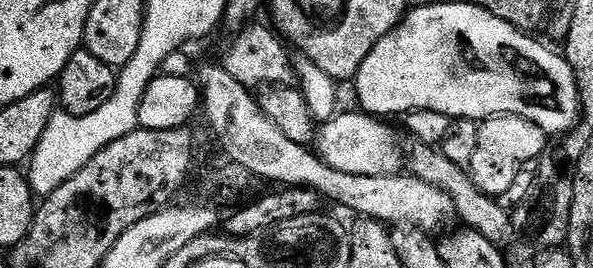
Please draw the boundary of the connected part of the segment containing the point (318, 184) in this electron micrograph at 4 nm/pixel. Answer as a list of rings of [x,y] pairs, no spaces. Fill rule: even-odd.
[[[220,62],[209,63],[206,67],[198,68],[197,83],[203,92],[203,115],[209,122],[209,127],[213,130],[215,138],[221,142],[221,147],[225,150],[224,158],[228,162],[243,165],[251,173],[257,175],[262,181],[268,181],[273,185],[284,185],[286,187],[310,187],[326,200],[338,203],[341,207],[346,207],[349,211],[354,211],[354,216],[366,219],[377,219],[386,225],[400,225],[405,229],[416,229],[426,233],[436,232],[436,227],[441,227],[450,218],[454,218],[453,202],[447,193],[419,181],[413,175],[402,173],[400,175],[384,175],[383,177],[363,177],[362,175],[352,175],[351,173],[339,173],[339,169],[331,169],[310,150],[306,144],[296,143],[280,132],[279,127],[266,117],[263,109],[257,104],[254,92],[248,87],[239,85],[231,73]]]

